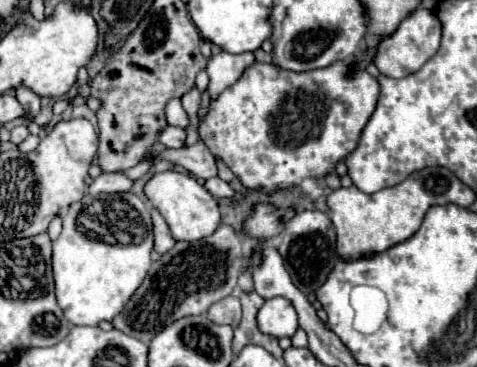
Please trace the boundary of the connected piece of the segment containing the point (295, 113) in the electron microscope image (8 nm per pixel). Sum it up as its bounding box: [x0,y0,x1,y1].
[200,62,380,192]

